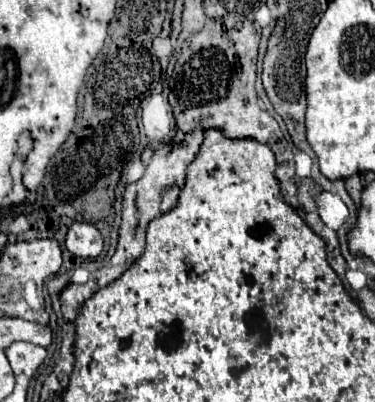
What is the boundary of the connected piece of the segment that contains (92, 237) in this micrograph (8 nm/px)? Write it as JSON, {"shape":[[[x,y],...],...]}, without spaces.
{"shape":[[[76,222],[66,234],[66,248],[80,258],[96,258],[102,252],[102,234],[86,222]]]}

